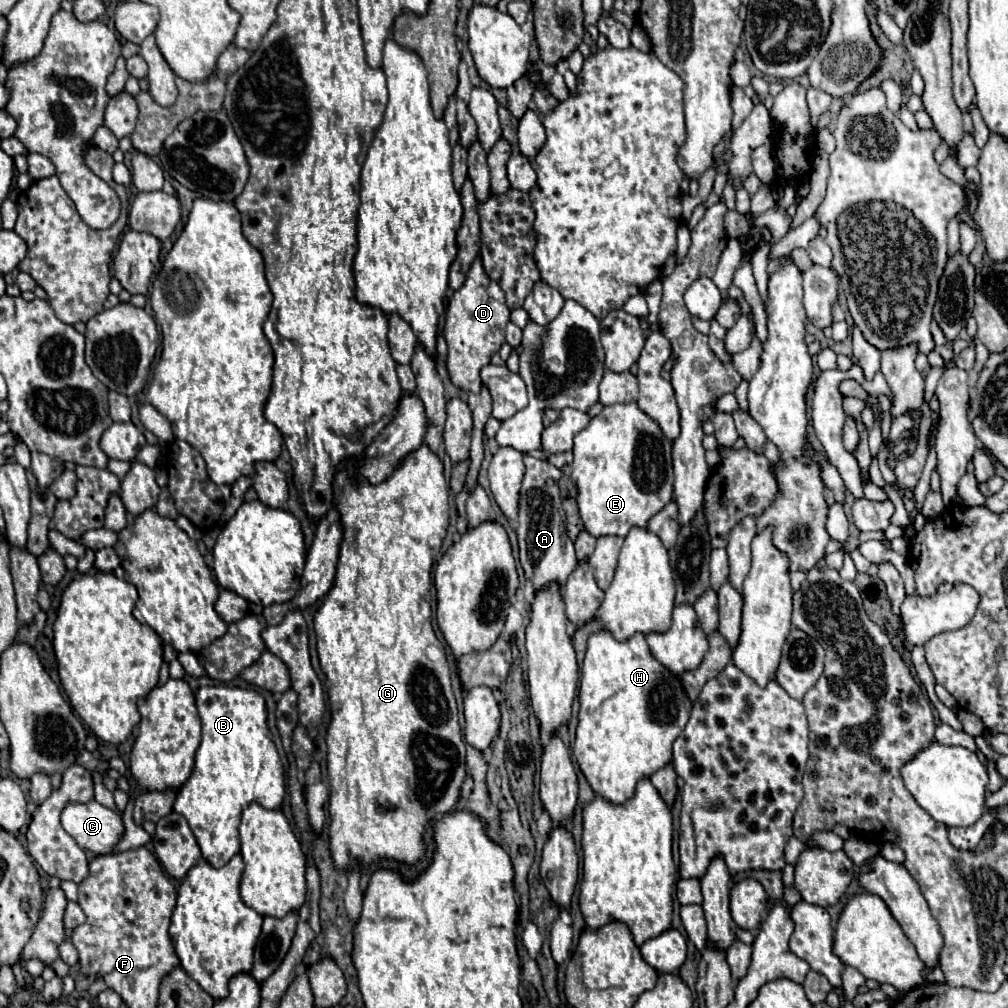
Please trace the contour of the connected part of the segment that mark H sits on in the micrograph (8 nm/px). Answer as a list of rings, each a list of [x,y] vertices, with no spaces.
[[[608,630],[588,636],[578,700],[580,712],[572,754],[592,790],[614,804],[624,804],[624,800],[632,796],[640,778],[652,776],[672,760],[672,742],[684,732],[692,708],[680,678],[652,656],[644,634],[634,634],[632,638],[618,642]]]

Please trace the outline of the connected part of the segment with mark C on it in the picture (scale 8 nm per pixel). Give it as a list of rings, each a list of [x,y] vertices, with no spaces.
[[[96,800],[88,804],[68,804],[62,812],[62,826],[80,848],[96,856],[110,854],[124,836],[122,816]]]

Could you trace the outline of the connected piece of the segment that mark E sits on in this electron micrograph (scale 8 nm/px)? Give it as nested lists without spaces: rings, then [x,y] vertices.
[[[636,402],[604,406],[604,410],[592,418],[592,422],[574,438],[574,462],[572,478],[578,486],[578,508],[584,528],[592,536],[626,536],[632,526],[646,526],[648,520],[660,512],[672,500],[672,442],[662,434],[660,426],[644,414]]]

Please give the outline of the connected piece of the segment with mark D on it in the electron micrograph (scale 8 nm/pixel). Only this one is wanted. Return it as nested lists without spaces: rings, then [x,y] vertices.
[[[480,256],[472,262],[464,284],[454,290],[448,308],[446,308],[446,326],[444,326],[444,338],[448,344],[448,372],[452,384],[466,392],[480,392],[482,380],[480,380],[480,368],[484,364],[490,364],[490,358],[494,352],[500,350],[504,344],[504,328],[510,320],[510,310],[504,300],[504,292],[500,286],[490,280],[484,272]]]

